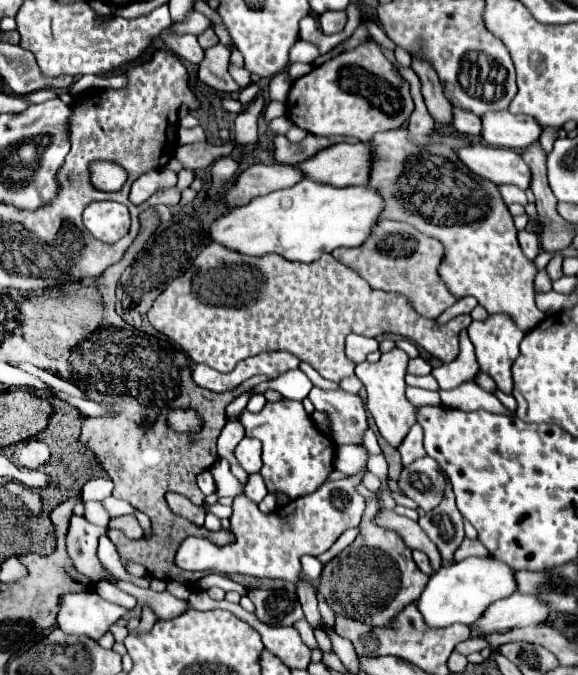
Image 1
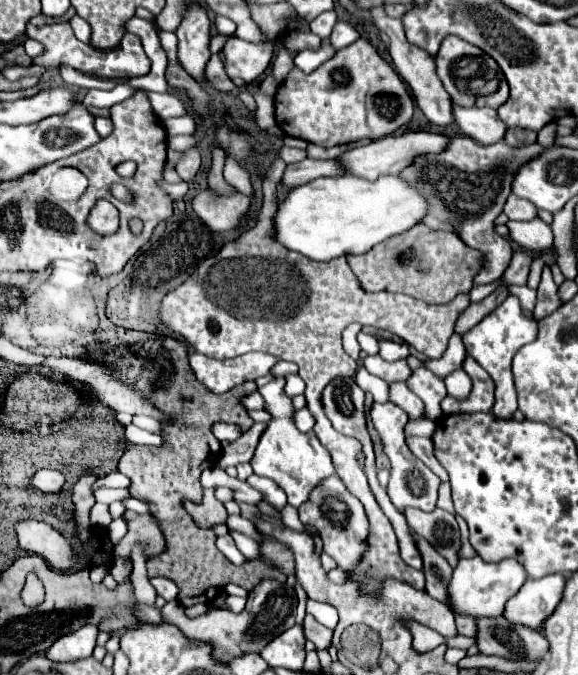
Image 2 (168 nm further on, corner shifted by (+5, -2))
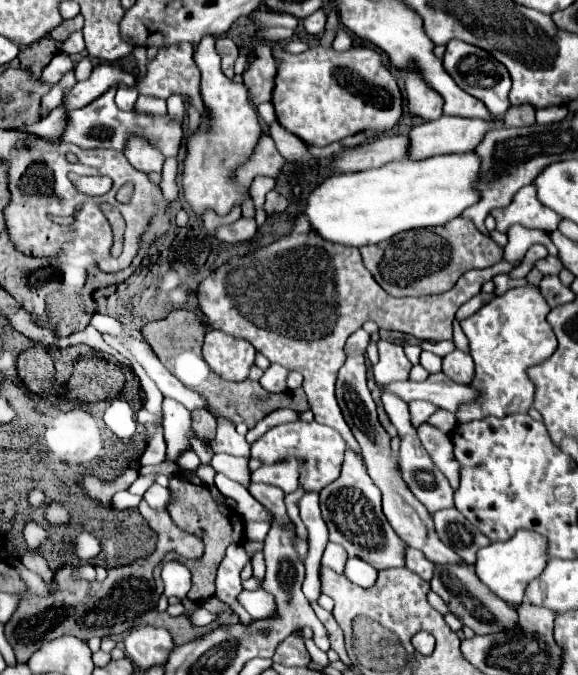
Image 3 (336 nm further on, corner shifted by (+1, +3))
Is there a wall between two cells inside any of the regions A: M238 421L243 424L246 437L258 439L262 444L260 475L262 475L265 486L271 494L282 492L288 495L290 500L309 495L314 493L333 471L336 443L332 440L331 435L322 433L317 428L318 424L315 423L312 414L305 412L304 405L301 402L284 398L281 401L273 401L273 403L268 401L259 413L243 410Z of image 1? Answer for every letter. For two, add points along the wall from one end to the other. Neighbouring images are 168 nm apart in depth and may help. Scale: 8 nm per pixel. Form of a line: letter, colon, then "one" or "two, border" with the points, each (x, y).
A: one

